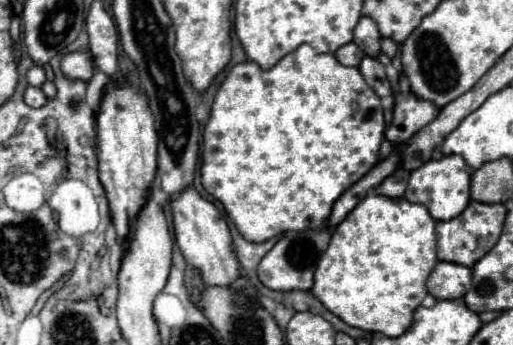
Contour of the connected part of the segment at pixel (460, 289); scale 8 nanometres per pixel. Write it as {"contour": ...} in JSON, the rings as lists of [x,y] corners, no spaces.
{"contour":[[[439,261],[427,279],[427,289],[435,299],[461,299],[471,289],[471,269]]]}

